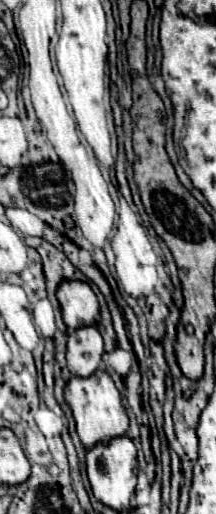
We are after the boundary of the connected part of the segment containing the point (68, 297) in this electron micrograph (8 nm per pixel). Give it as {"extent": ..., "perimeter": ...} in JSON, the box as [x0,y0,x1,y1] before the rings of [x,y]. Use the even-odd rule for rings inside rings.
{"extent":[58,282,100,330],"perimeter":[[[78,282],[62,284],[62,288],[58,288],[58,300],[62,306],[64,324],[70,330],[92,326],[100,318],[100,306],[96,294],[88,284]]]}

